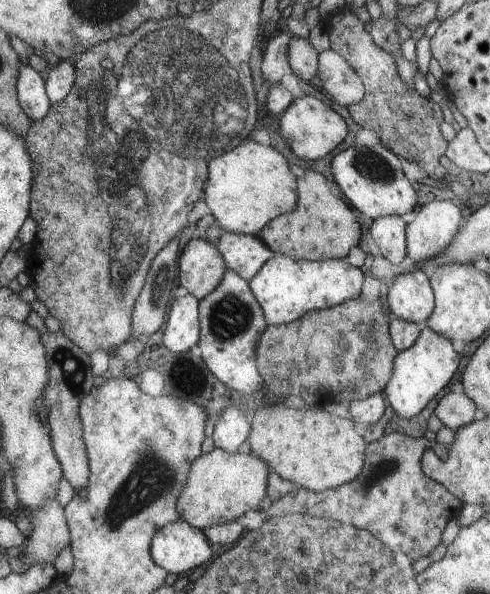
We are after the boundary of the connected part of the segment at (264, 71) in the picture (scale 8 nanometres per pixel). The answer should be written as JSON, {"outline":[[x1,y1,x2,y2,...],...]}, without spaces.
{"outline":[[282,32,274,35,264,44,258,68,263,81,267,81,270,85,280,83,284,74,291,73,286,61,286,48,290,38]]}

